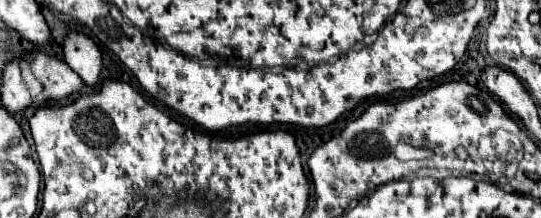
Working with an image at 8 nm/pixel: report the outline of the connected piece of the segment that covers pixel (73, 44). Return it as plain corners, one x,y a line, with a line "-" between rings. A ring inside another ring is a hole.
69,31
63,41
63,57
65,63
75,69
89,87
97,85
101,73
101,51
91,37

